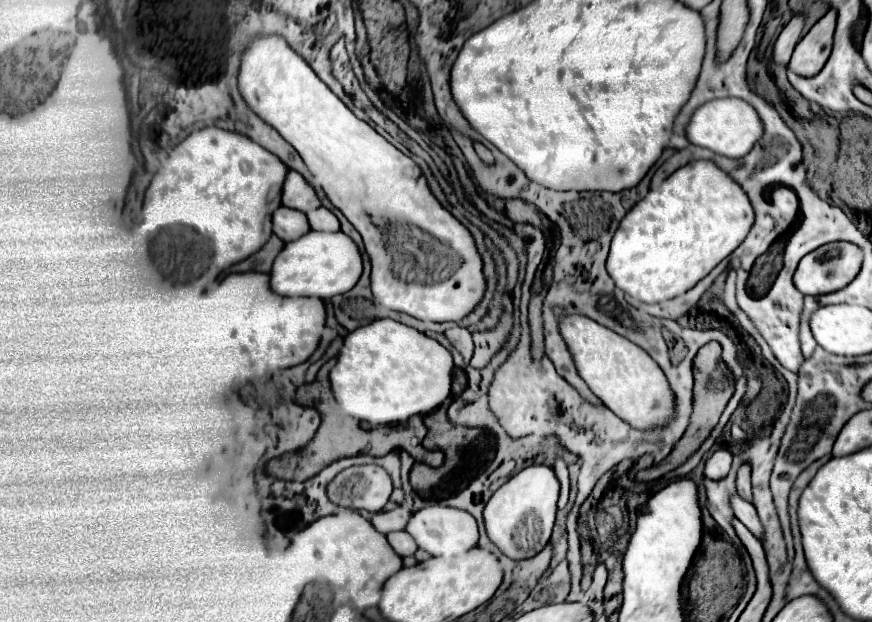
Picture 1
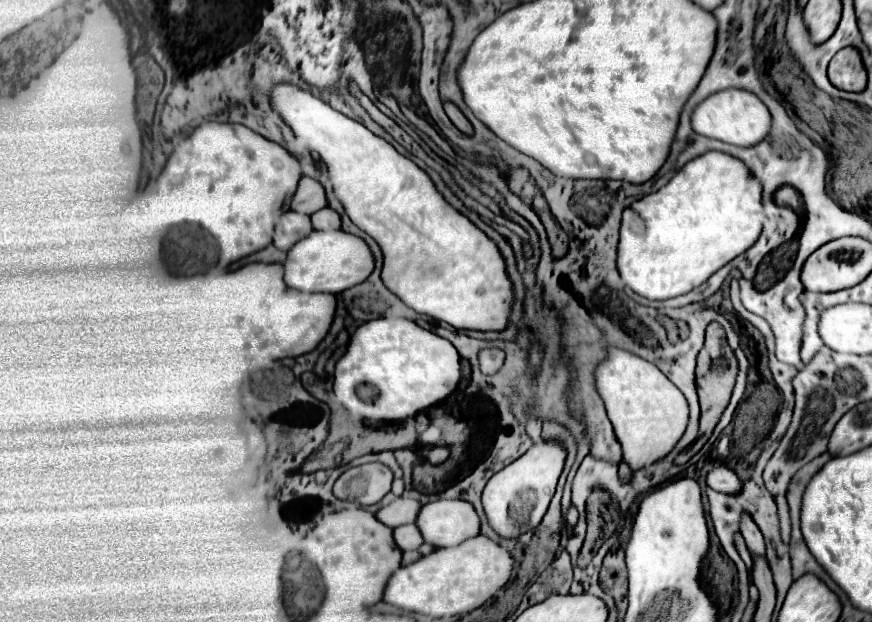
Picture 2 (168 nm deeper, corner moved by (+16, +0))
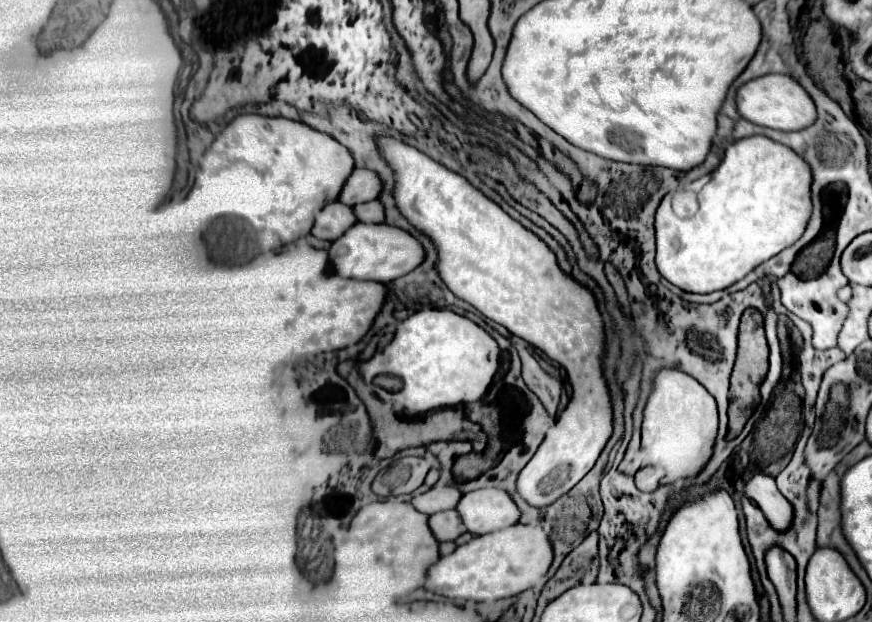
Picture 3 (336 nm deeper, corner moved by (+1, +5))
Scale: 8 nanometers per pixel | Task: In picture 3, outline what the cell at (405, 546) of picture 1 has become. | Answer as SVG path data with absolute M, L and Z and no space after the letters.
M455 509L435 513L429 519L431 519L431 531L435 531L435 537L439 541L455 541L459 535L467 531Z

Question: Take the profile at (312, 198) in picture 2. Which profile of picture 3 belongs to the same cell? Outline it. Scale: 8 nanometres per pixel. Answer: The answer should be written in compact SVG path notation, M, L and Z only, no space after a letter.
M355 169L351 179L347 179L347 187L343 187L343 195L339 201L347 205L359 205L367 201L375 201L383 191L383 183L375 171Z

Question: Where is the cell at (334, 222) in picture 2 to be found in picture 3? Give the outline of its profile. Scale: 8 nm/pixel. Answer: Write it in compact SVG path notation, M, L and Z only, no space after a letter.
M371 201L363 205L355 205L355 215L363 223L385 223L385 207L381 201Z

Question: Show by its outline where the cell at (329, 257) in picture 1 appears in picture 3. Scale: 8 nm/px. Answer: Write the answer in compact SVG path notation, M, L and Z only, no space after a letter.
M357 223L357 227L351 227L341 239L333 241L329 249L329 259L333 271L341 277L391 283L417 269L425 261L425 249L417 237L399 227L387 223Z

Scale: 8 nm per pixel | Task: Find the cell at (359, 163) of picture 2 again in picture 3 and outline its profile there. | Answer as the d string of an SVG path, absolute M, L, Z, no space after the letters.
M381 137L379 149L387 157L389 165L397 175L395 199L405 217L421 231L433 237L439 247L437 271L445 285L461 299L471 303L485 317L505 325L511 333L523 337L531 345L539 347L549 359L557 361L573 387L573 395L549 427L543 443L539 445L533 459L519 473L517 489L521 497L533 507L551 505L559 495L567 493L575 483L579 483L595 465L603 447L613 433L613 405L607 381L603 377L603 355L605 355L605 325L591 289L567 275L559 265L555 253L547 247L543 239L525 229L519 221L511 219L495 201L487 199L479 189L475 189L465 177L447 171L443 165L429 159L415 147L401 143L391 137Z

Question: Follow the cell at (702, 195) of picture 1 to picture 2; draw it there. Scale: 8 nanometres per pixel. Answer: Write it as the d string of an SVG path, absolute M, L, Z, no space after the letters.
M706 152L686 162L660 190L622 212L616 270L624 284L648 300L668 300L700 286L760 236L762 186L740 160Z

